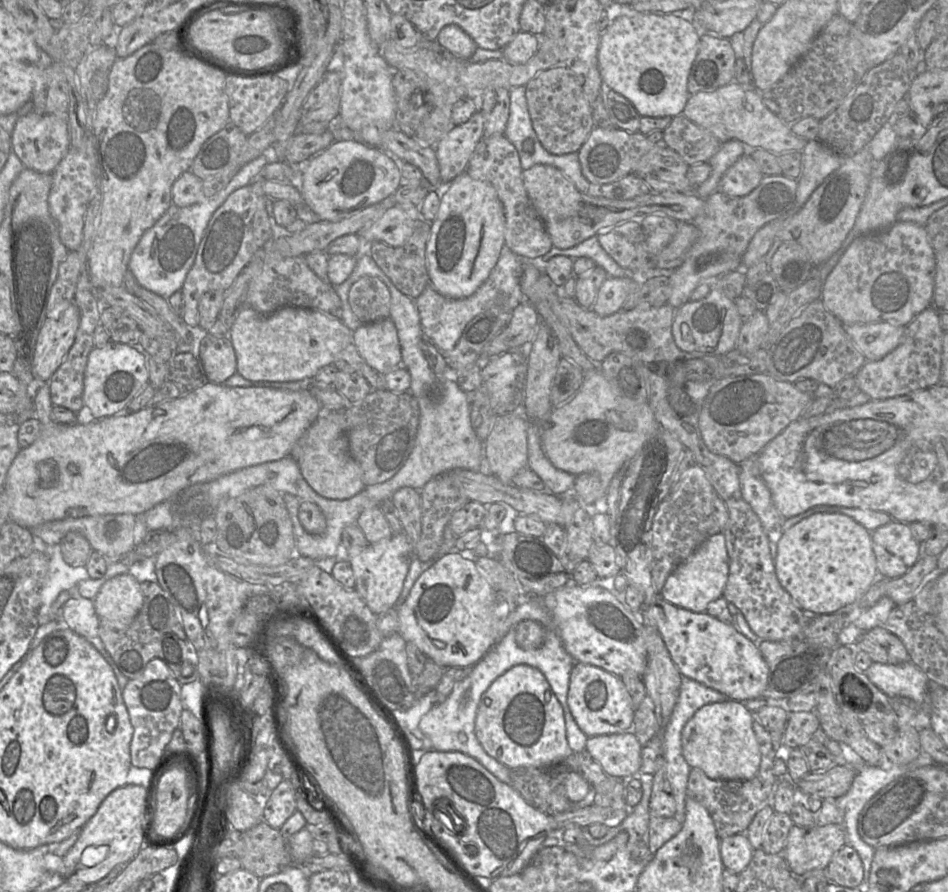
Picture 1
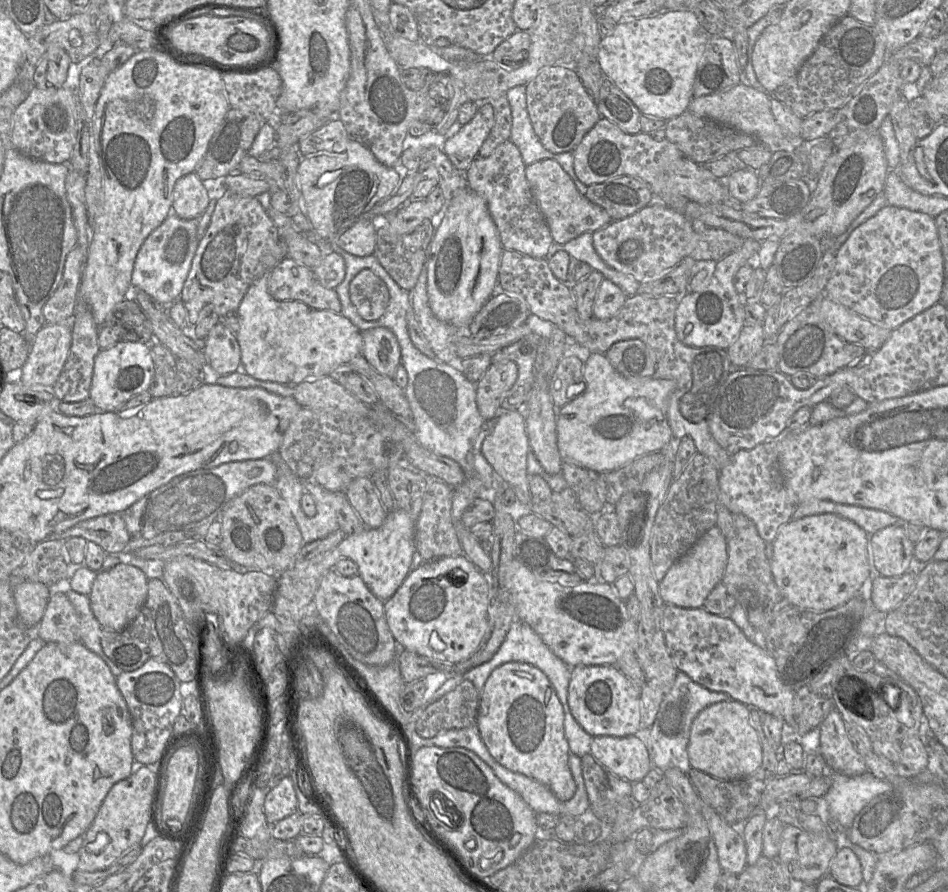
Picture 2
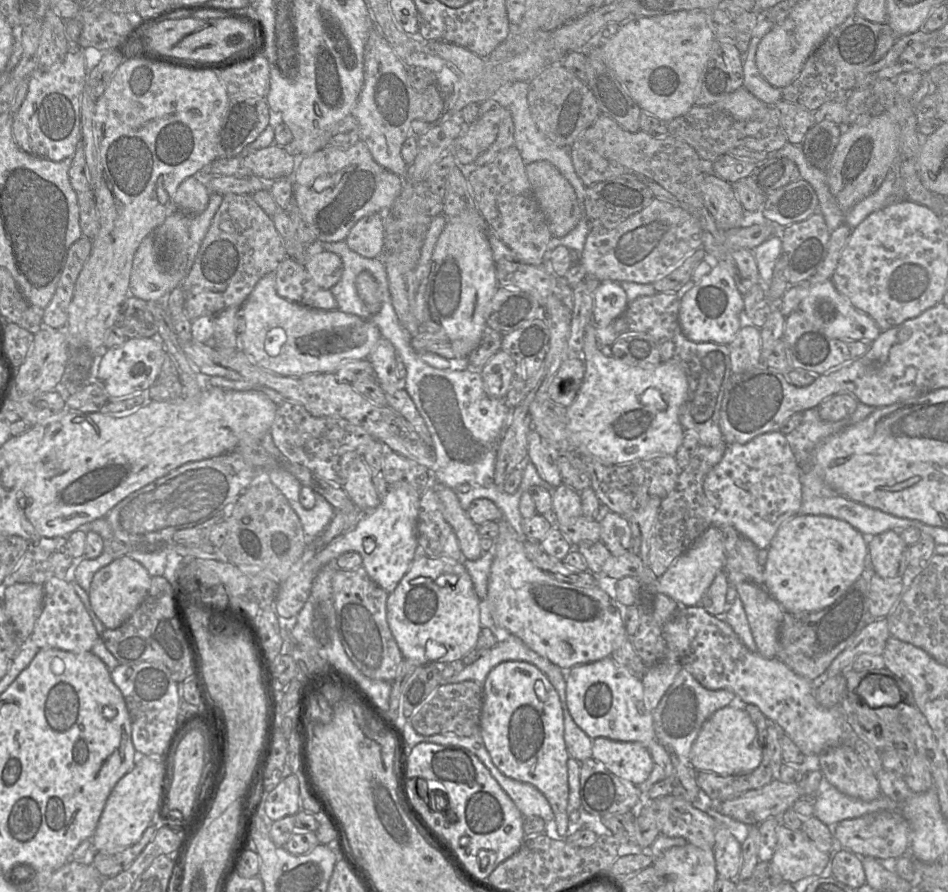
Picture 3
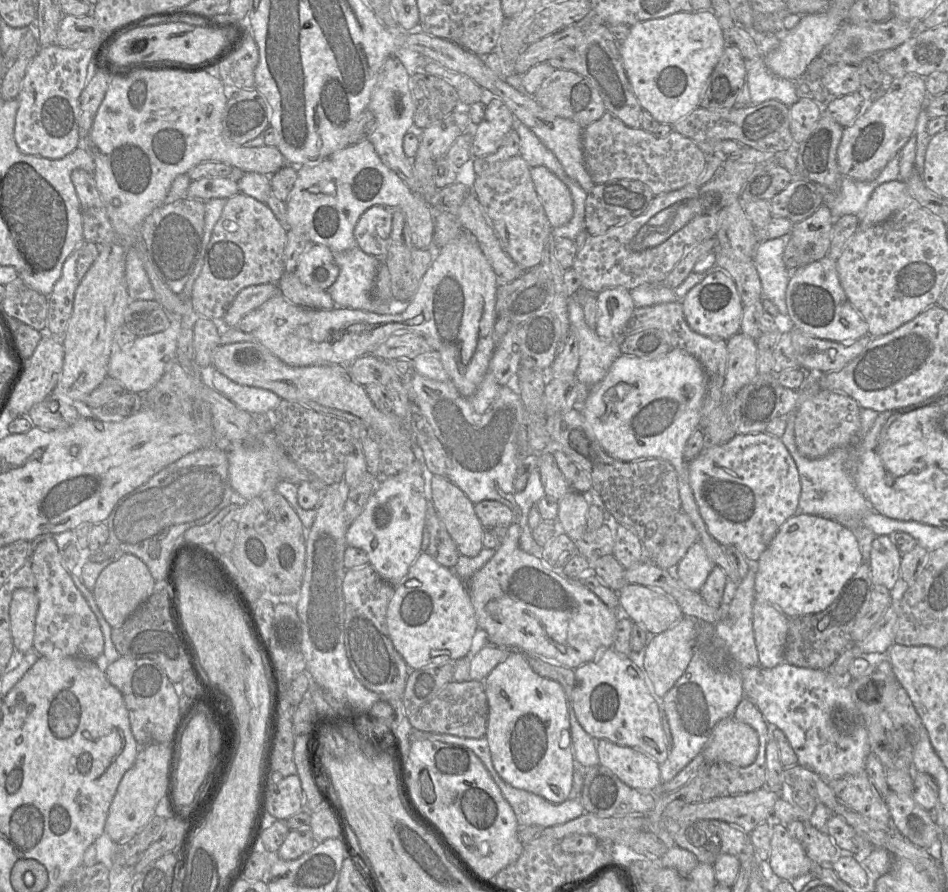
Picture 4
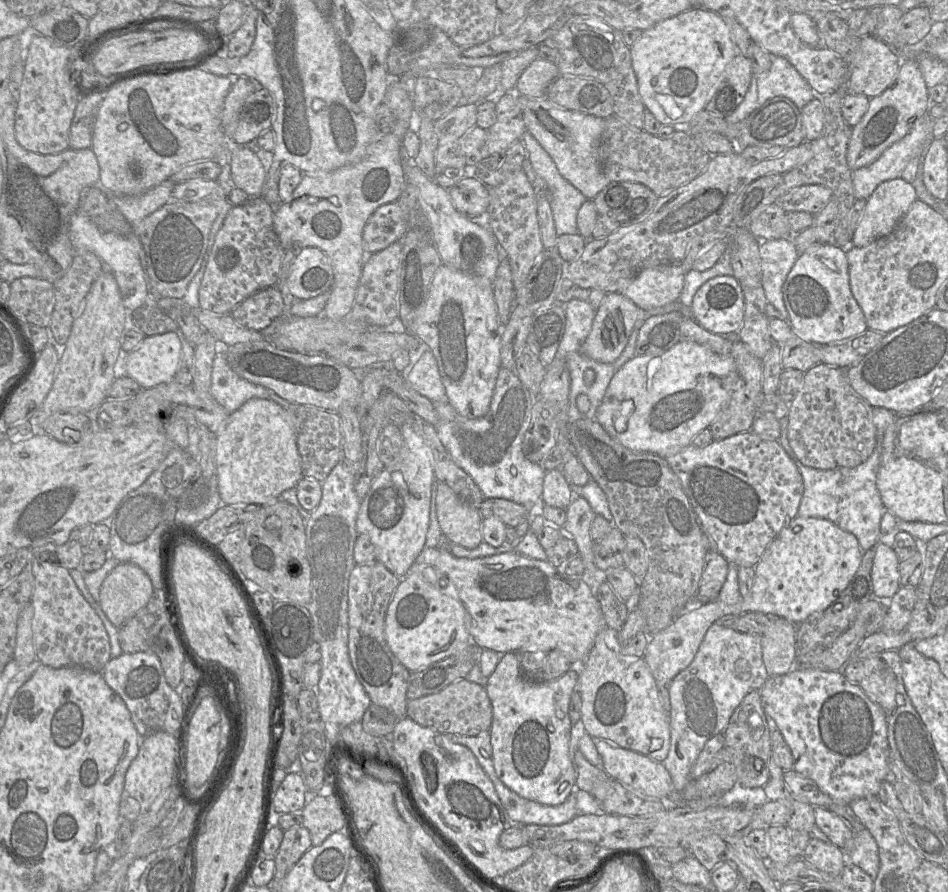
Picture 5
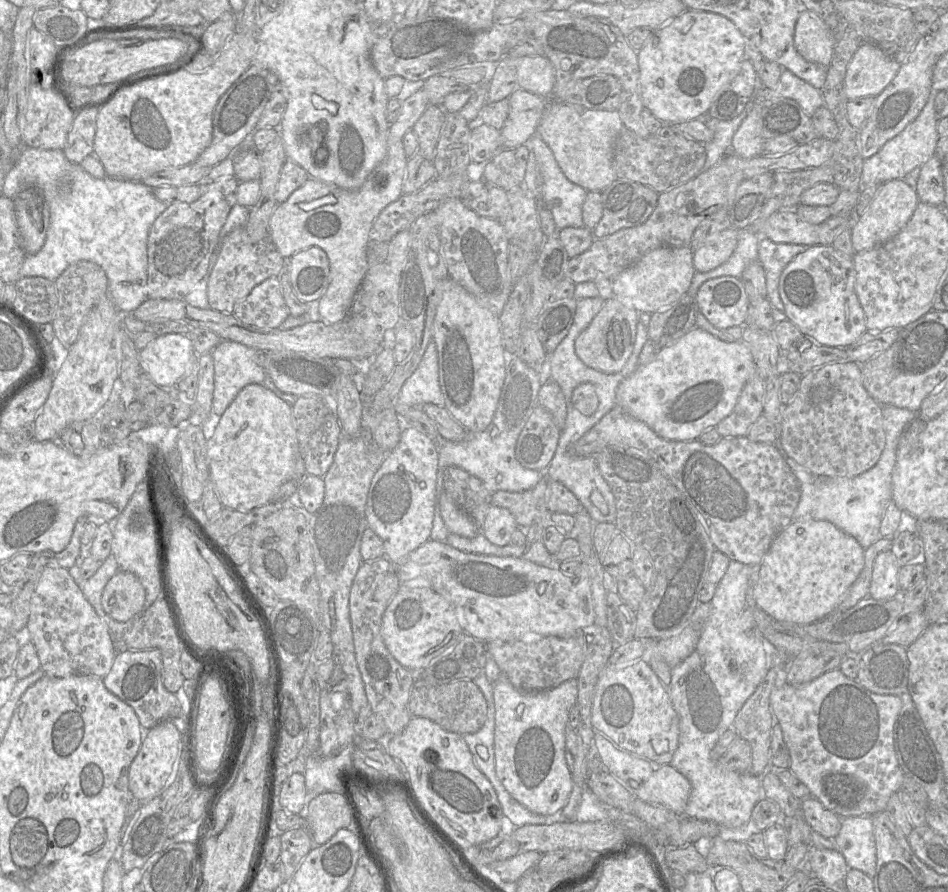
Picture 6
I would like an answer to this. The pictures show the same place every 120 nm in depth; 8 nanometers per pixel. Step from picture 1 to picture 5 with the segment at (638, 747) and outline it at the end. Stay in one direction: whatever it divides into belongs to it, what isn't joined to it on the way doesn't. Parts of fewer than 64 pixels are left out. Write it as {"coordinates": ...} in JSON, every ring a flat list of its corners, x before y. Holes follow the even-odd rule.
{"coordinates":[[593,739,604,771,628,789,652,798,668,798,675,792,671,776,663,763,606,740]]}

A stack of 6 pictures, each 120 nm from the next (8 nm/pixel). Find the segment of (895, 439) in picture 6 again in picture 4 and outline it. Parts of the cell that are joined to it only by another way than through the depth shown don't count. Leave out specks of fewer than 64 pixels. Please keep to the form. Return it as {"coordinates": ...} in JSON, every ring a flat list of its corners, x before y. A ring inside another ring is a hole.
{"coordinates":[[861,409,860,430,856,441,849,446,835,449,826,456,818,459,809,459,799,453,794,437,795,413,790,413,785,416,787,426,781,437,781,441,787,447,795,461,800,475,801,494,798,512,835,520,851,530,858,541,862,562,868,564,870,562,872,542,876,535,862,524,862,517,873,510,871,509,870,503,857,489,854,482,854,473,856,459,858,457,857,444,872,428,878,414,878,412,872,409]]}

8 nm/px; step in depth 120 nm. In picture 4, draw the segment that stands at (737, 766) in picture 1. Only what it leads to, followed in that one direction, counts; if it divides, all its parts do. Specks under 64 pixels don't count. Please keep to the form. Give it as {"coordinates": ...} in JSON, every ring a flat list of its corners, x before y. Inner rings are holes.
{"coordinates":[[731,716,716,724,701,754,705,764,722,761,746,767,755,761,758,750,757,732]]}

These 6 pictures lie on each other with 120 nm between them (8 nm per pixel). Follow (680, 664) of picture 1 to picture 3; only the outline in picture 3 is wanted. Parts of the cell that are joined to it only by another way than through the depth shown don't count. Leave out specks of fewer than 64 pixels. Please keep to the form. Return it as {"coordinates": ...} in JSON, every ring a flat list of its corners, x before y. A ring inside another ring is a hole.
{"coordinates":[[700,604,691,607,679,607,663,625,662,632,668,651,675,655,682,669,690,672,706,689,729,690,744,704,758,707,768,721,783,729,806,757,818,756,826,749,841,743,852,744,852,732,845,722,841,709,839,707,822,707,814,697,812,681,798,676,777,658,766,659,758,652,749,651,725,621,710,615]]}

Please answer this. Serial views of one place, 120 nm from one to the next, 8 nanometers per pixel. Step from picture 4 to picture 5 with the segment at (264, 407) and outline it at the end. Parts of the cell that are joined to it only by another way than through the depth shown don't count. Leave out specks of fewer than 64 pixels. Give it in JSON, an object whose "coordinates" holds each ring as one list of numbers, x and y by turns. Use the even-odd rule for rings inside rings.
{"coordinates":[[221,346,213,360,210,393,229,414,252,398,273,400,284,409,290,404,272,390,249,382,234,372,228,363,225,348]]}

